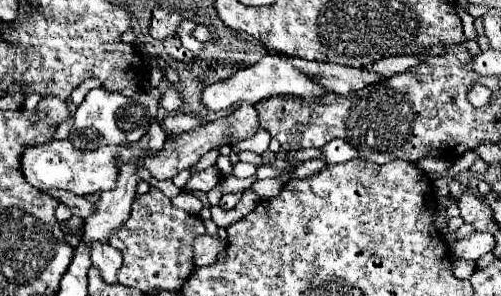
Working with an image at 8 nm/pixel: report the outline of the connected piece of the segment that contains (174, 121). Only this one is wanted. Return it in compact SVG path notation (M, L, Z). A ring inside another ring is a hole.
M176 113L176 115L168 115L166 119L162 119L162 129L166 133L174 133L174 135L180 135L184 131L194 131L196 127L200 127L200 119L196 117L190 117L190 115L184 115L184 113Z

